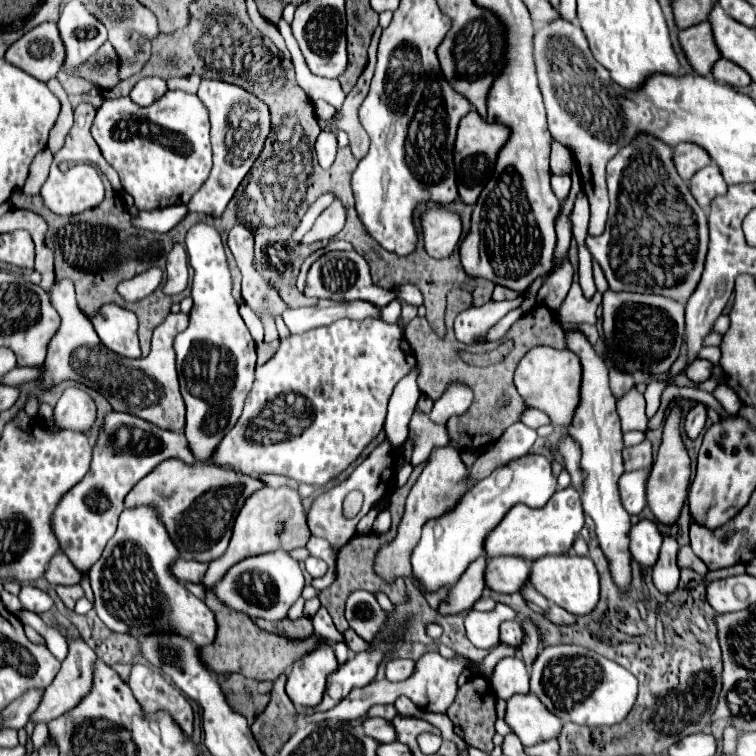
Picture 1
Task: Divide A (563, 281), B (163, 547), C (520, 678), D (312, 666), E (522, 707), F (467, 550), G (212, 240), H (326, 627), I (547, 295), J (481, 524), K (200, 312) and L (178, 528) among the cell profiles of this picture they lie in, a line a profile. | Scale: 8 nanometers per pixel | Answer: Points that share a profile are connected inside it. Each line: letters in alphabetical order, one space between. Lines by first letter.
A I
B
C
D
E
F J
G K
H
L

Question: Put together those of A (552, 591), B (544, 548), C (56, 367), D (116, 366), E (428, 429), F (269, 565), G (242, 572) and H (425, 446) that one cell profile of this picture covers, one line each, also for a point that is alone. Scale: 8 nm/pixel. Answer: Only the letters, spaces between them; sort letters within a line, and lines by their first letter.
A
B
C D
E H
F G

